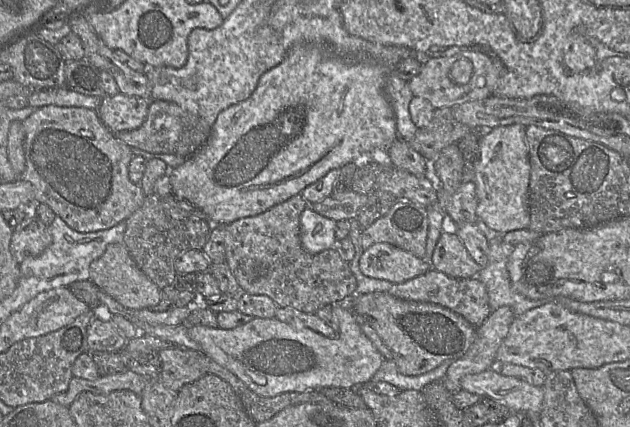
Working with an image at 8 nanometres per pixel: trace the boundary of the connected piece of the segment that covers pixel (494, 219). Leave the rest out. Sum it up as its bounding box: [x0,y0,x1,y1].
[473,124,530,234]

